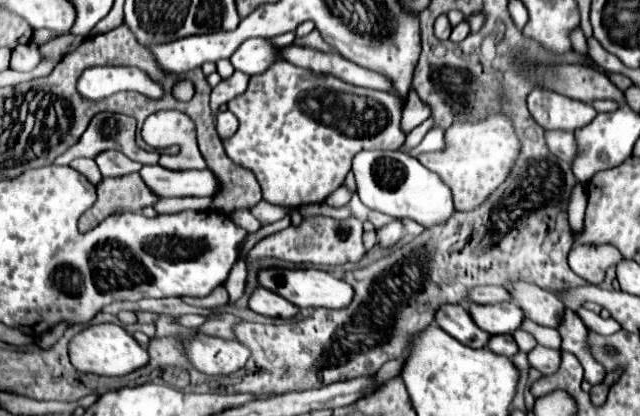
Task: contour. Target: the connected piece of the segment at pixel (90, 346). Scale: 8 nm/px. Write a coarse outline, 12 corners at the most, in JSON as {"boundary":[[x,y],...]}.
{"boundary":[[118,324],[84,328],[70,342],[78,372],[128,376],[150,362]]}

